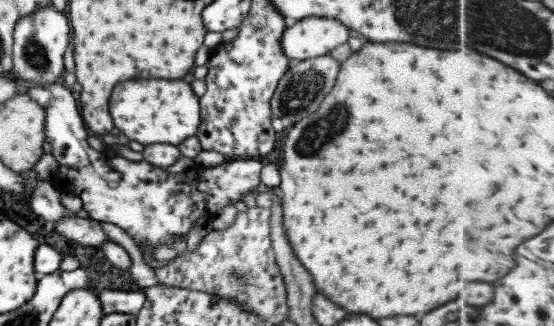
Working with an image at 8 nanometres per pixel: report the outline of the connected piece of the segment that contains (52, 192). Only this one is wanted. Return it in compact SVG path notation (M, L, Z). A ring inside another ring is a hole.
M37 180L37 182L34 183L34 187L30 189L28 205L38 217L42 217L44 221L52 223L60 221L60 218L66 214L69 216L77 216L78 218L87 217L84 209L80 209L75 214L66 210L62 204L60 204L59 194L60 189L57 188L53 180L48 182Z

